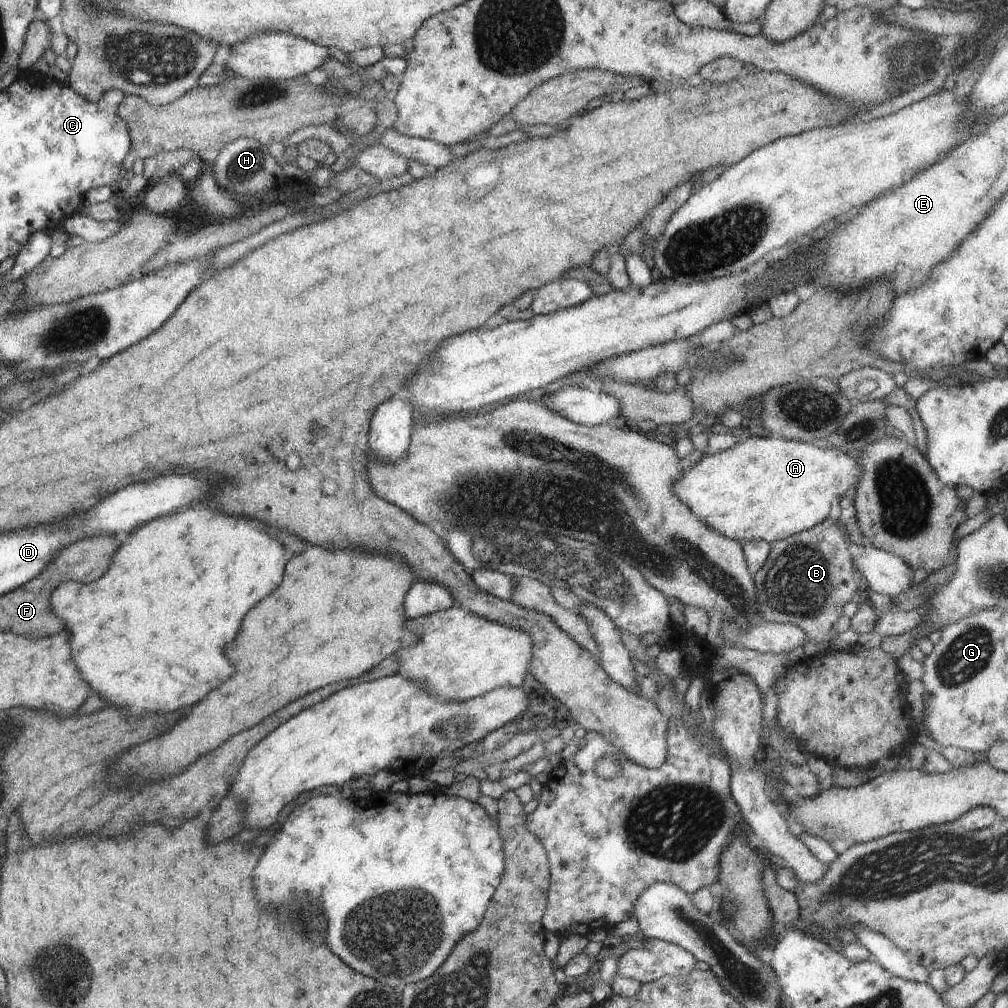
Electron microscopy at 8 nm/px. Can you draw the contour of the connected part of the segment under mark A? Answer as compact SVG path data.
M752 436L740 439L732 448L702 455L673 482L671 489L676 498L688 506L700 522L716 533L741 544L760 540L772 544L811 529L825 518L829 518L832 501L837 498L840 500L852 484L857 484L861 475L859 468L856 460L845 452L825 449L818 443Z

